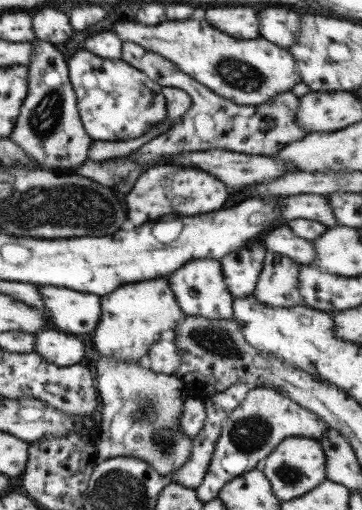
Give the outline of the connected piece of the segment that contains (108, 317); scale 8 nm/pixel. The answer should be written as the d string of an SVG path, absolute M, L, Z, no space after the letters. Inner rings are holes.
M168 276L121 285L112 293L101 296L100 303L102 304L102 319L96 326L94 339L92 339L100 353L100 357L114 361L129 361L132 364L139 363L140 360L146 358L150 347L162 339L162 337L169 336L176 329L178 321L182 321L185 317L185 313L182 313L180 305L176 303L176 297L174 297L174 291L170 287Z

